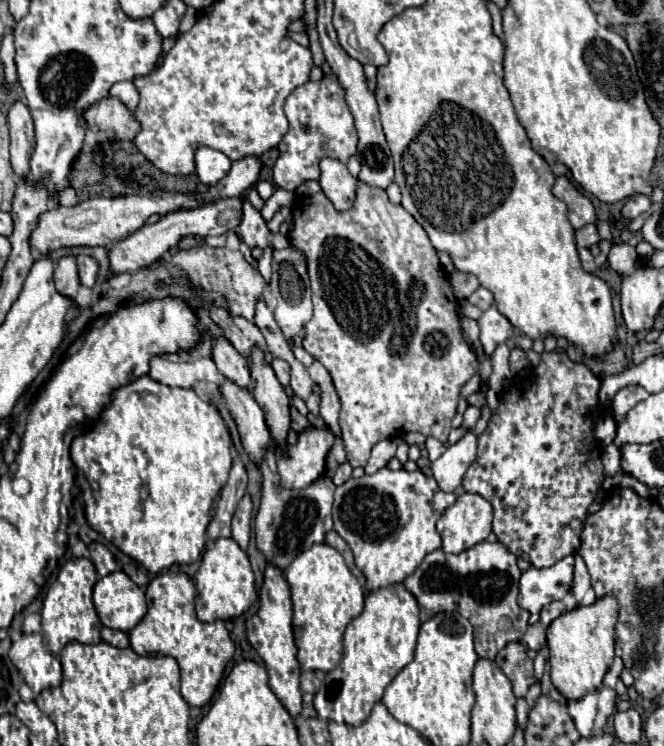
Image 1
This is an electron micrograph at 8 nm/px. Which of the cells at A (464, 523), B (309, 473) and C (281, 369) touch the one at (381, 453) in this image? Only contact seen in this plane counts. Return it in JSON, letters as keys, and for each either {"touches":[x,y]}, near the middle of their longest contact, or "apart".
{"A":"apart","B":"apart","C":"apart"}

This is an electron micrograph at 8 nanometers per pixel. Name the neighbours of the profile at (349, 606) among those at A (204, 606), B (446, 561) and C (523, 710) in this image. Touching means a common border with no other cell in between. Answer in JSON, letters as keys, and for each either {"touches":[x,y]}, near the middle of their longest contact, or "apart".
{"A":"apart","B":"apart","C":"apart"}

